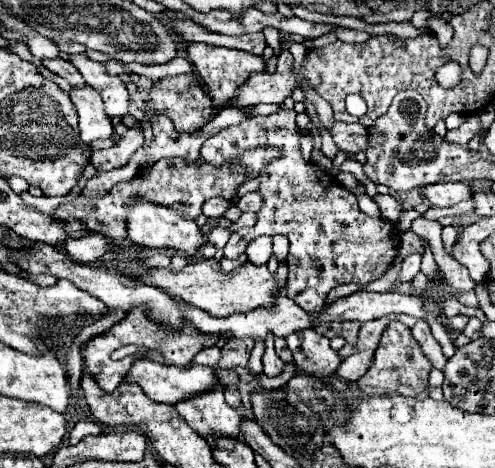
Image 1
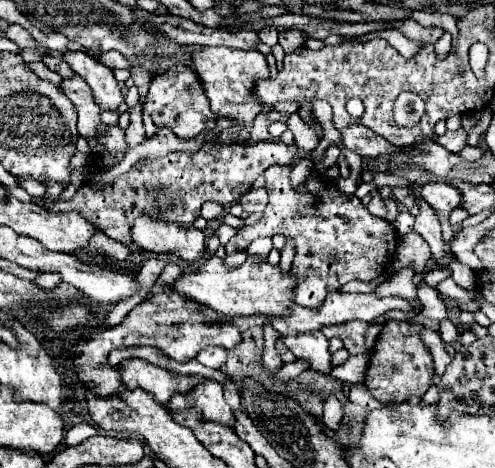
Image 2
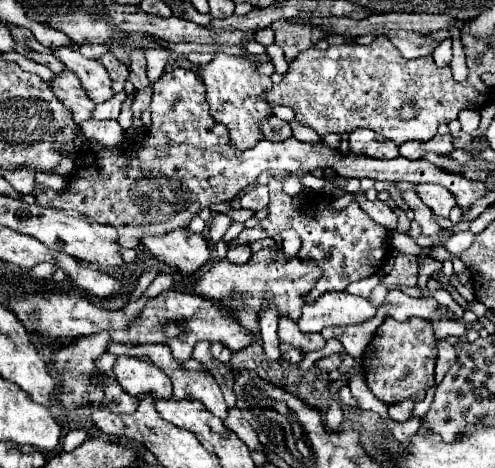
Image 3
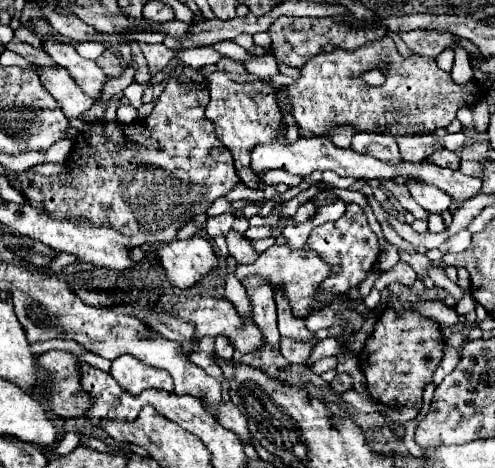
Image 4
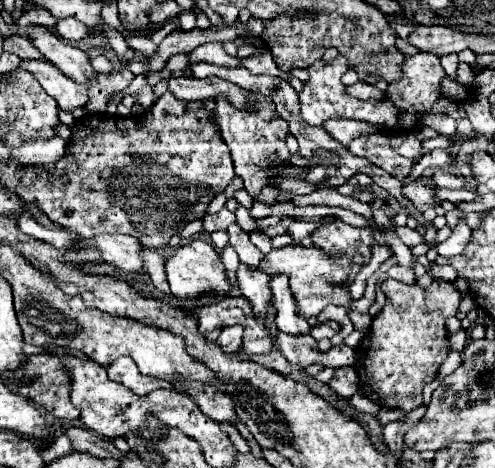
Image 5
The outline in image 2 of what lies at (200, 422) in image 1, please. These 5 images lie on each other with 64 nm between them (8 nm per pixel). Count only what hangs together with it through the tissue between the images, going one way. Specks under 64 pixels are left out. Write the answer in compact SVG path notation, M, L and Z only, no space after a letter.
M204 380L188 392L174 394L168 404L172 404L176 410L184 410L184 406L200 406L206 422L218 422L224 426L234 424L234 412L224 402L222 386L216 380Z

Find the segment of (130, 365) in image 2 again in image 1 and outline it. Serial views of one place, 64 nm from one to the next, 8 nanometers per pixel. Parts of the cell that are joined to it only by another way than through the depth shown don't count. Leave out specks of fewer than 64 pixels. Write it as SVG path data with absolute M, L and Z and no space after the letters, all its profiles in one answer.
M140 358L140 360L134 360L132 368L128 370L126 382L138 384L154 402L176 404L178 400L184 400L184 398L190 398L190 396L206 392L210 386L218 384L218 378L214 374L214 368L208 368L208 366L192 364L188 368L180 368L180 366L164 366L164 364L152 362L148 358Z

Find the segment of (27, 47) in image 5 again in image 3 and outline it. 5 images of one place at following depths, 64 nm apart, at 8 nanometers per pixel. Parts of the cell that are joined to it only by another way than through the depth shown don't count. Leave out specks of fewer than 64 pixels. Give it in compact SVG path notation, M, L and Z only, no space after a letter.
M14 44L14 50L18 52L18 54L24 54L26 58L32 58L34 62L38 62L38 64L44 64L44 66L48 66L54 74L60 74L60 72L64 72L66 68L64 68L64 64L60 64L60 60L52 54L52 52L34 52L34 50L30 50L30 48L22 48L22 44Z

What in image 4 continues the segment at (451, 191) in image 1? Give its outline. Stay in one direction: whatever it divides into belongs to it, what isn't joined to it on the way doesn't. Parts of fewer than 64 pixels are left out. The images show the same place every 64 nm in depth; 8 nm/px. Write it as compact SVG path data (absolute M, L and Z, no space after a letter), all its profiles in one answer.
M408 182L406 188L410 190L412 198L422 206L426 208L426 212L432 212L432 214L442 214L448 210L452 198L446 194L446 192L440 192L440 188L436 186L430 186L430 184L420 184L420 182Z

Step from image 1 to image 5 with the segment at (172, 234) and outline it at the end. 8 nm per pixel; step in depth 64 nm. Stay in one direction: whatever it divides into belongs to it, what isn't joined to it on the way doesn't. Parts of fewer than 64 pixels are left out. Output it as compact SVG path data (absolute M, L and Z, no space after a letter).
M192 240L186 246L176 248L172 252L172 256L166 260L166 274L168 274L168 282L170 282L170 288L172 288L172 294L176 298L196 300L196 298L208 296L208 294L228 296L228 292L232 288L218 252L210 244L206 244L202 240Z

